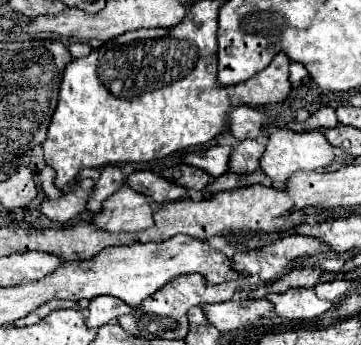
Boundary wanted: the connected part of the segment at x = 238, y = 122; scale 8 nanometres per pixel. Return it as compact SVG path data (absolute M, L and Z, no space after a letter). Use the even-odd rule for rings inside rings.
M239 106L235 110L231 110L229 114L229 128L231 134L237 140L247 140L247 138L261 138L263 136L263 126L271 124L271 120L267 118L267 114L257 112L249 106Z

